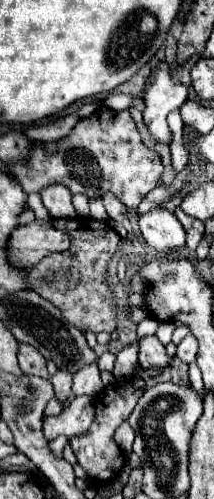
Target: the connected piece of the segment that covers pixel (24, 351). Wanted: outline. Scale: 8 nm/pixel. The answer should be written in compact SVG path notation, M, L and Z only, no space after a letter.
M19 343L19 367L25 375L37 375L37 377L49 379L47 367L45 367L45 357L31 345Z

